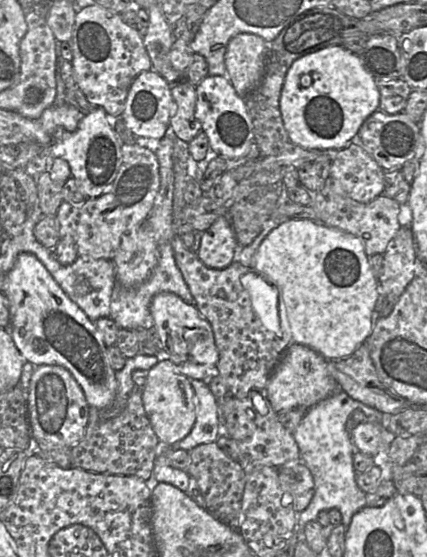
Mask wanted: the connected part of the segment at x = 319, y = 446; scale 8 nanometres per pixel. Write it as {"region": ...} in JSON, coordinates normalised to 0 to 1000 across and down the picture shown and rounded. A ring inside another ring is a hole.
{"region":[[[794,700],[724,732],[686,776],[703,810],[703,826],[724,840],[738,864],[738,887],[728,901],[696,923],[693,946],[700,943],[700,950],[712,950],[721,937],[740,934],[752,917],[778,912],[799,919],[801,943],[815,948],[827,925],[859,908],[857,885],[834,867],[836,847],[827,838],[827,815],[834,808],[810,770],[813,752],[831,734],[845,734],[855,743],[852,758],[892,759],[904,767],[906,747]]]}

